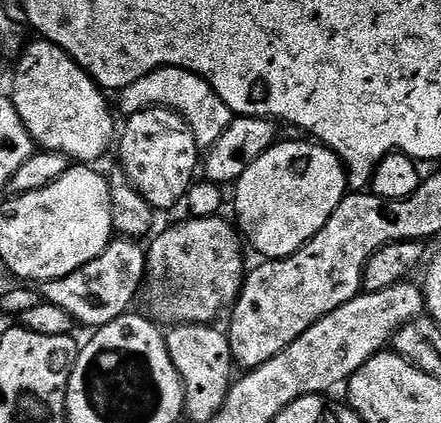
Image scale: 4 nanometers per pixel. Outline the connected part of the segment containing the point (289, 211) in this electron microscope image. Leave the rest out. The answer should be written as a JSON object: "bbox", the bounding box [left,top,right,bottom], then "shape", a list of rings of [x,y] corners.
{"bbox":[233,140,349,260],"shape":[[[291,140],[288,144],[272,144],[270,150],[261,154],[257,162],[250,164],[245,174],[241,174],[241,178],[233,185],[236,216],[234,219],[237,221],[242,239],[250,247],[252,244],[260,252],[260,257],[268,260],[284,260],[286,256],[292,256],[297,250],[301,250],[301,246],[309,243],[325,226],[325,222],[329,222],[333,210],[337,210],[349,188],[348,171],[339,155],[318,142],[306,143]]]}

